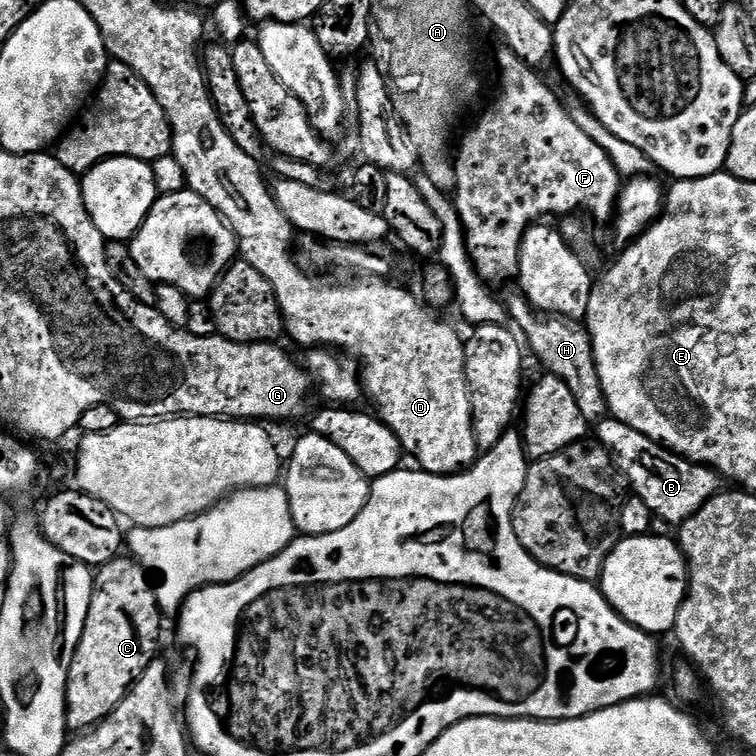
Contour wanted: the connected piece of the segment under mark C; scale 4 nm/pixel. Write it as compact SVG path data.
M121 554L115 560L99 565L94 576L90 610L82 630L82 638L72 655L68 671L68 727L73 733L87 732L101 724L126 698L134 682L157 659L156 643L160 640L162 613L156 604L156 590L149 574L131 555Z

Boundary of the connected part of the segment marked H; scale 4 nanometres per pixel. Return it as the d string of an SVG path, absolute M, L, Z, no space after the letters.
M515 295L506 300L507 315L511 323L522 333L530 352L532 347L533 354L540 359L543 371L547 375L562 378L562 382L570 386L570 392L578 402L578 410L582 410L582 418L586 418L589 422L605 419L610 411L598 376L598 366L594 362L594 346L587 327L583 323L566 320L562 316L545 318L528 303L524 295Z

